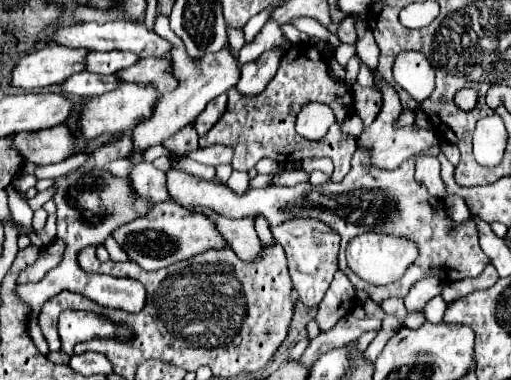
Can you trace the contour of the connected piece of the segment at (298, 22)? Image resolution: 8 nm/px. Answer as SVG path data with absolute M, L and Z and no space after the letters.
M301 17L301 19L295 19L293 21L293 25L299 29L299 31L303 31L303 33L307 33L309 37L317 37L317 39L323 39L325 43L331 43L333 47L337 47L339 45L339 39L333 35L333 33L329 33L325 27L321 27L315 19L307 19L307 17Z

